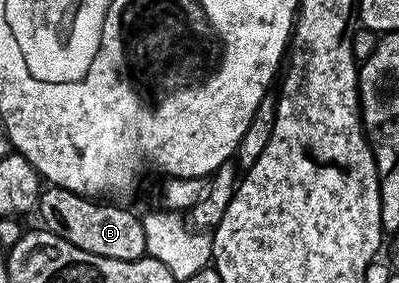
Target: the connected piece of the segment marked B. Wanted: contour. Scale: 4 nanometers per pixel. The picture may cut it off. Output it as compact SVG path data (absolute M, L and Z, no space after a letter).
M54 185L45 187L39 197L37 213L47 231L71 242L80 250L118 261L136 261L146 256L147 242L142 219L114 202L101 202Z

